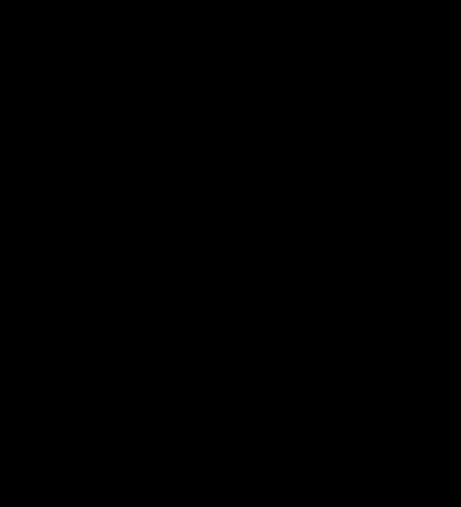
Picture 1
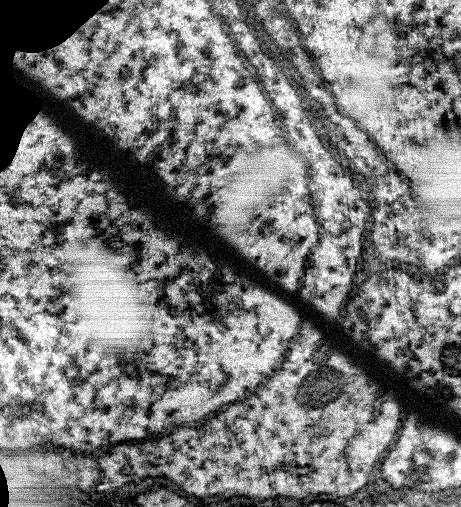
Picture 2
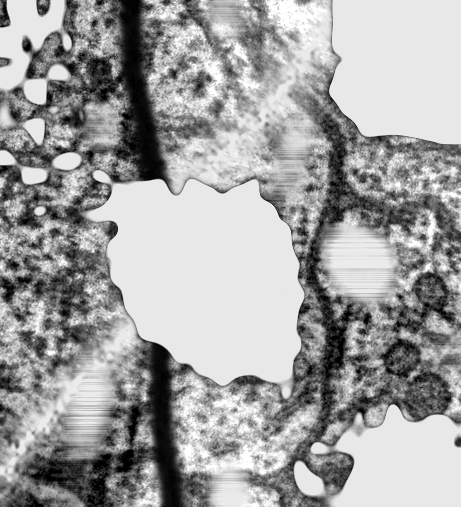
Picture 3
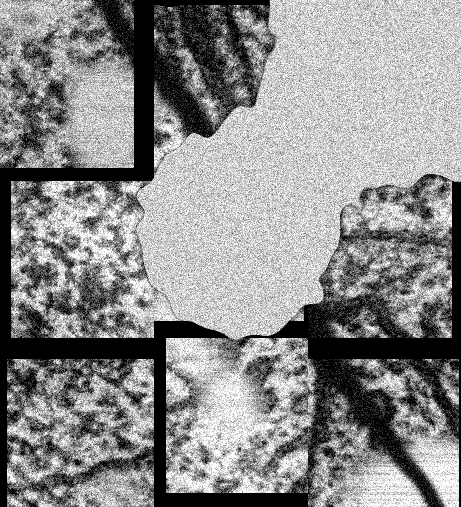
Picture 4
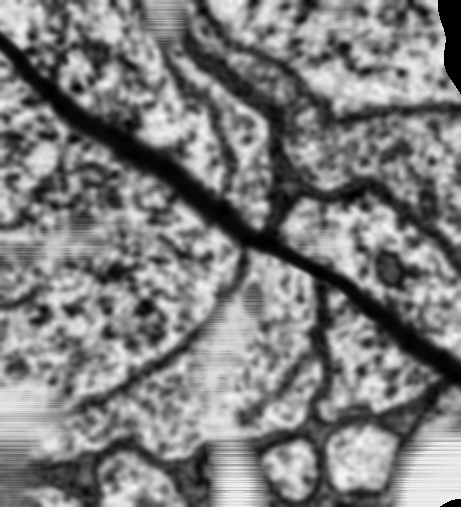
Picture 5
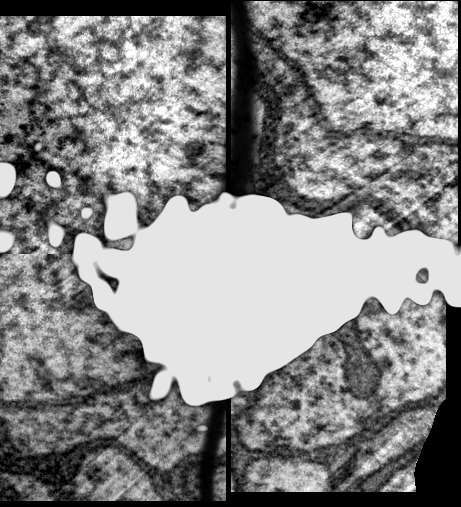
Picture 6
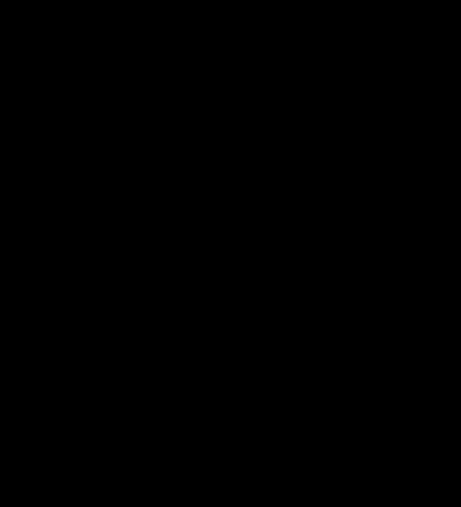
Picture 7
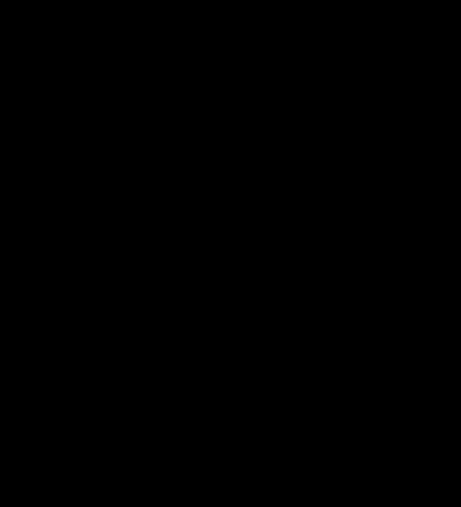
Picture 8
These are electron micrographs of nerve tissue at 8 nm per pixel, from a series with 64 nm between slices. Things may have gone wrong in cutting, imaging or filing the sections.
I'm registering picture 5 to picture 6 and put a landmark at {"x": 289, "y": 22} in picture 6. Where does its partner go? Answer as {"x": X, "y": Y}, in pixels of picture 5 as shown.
{"x": 269, "y": 22}

